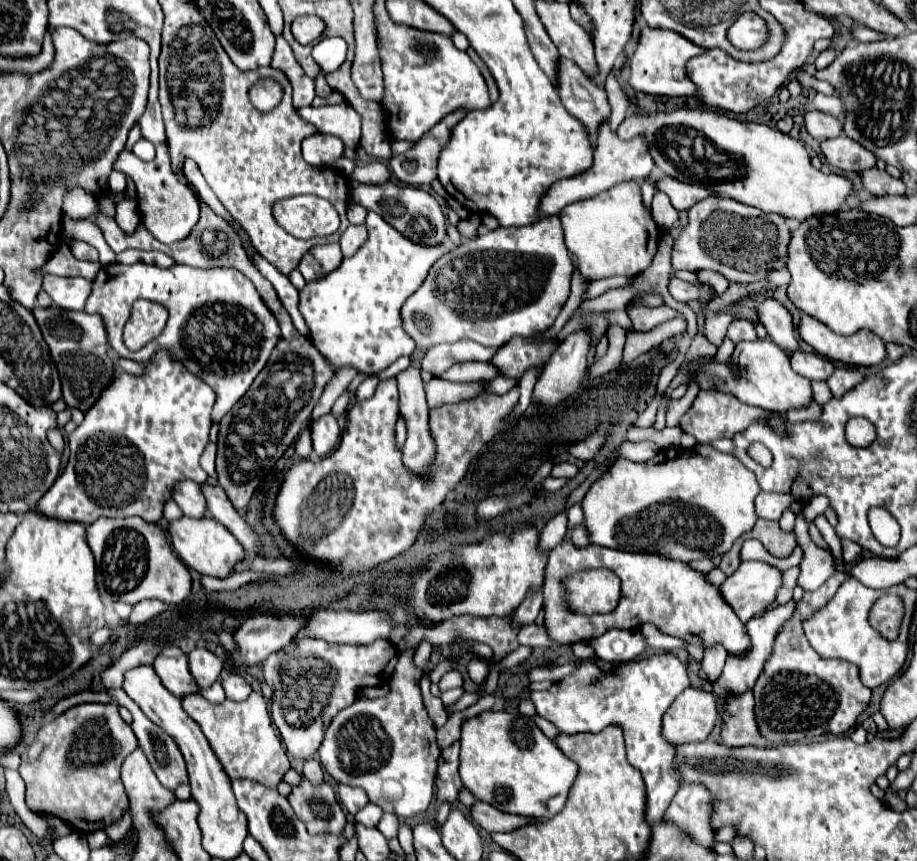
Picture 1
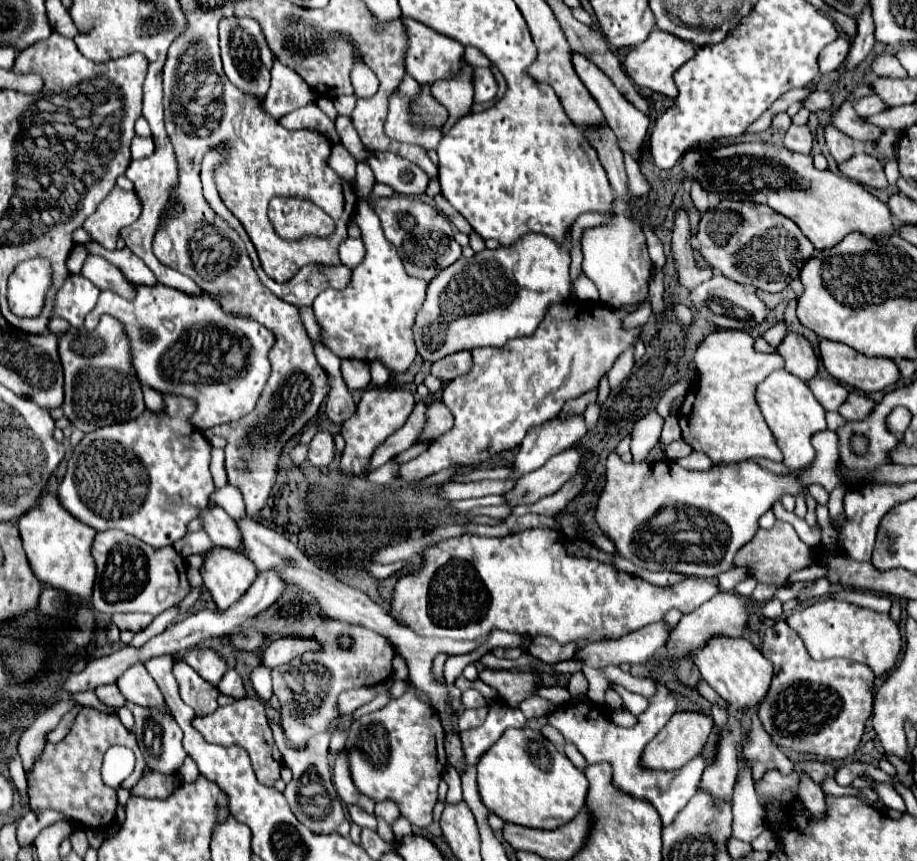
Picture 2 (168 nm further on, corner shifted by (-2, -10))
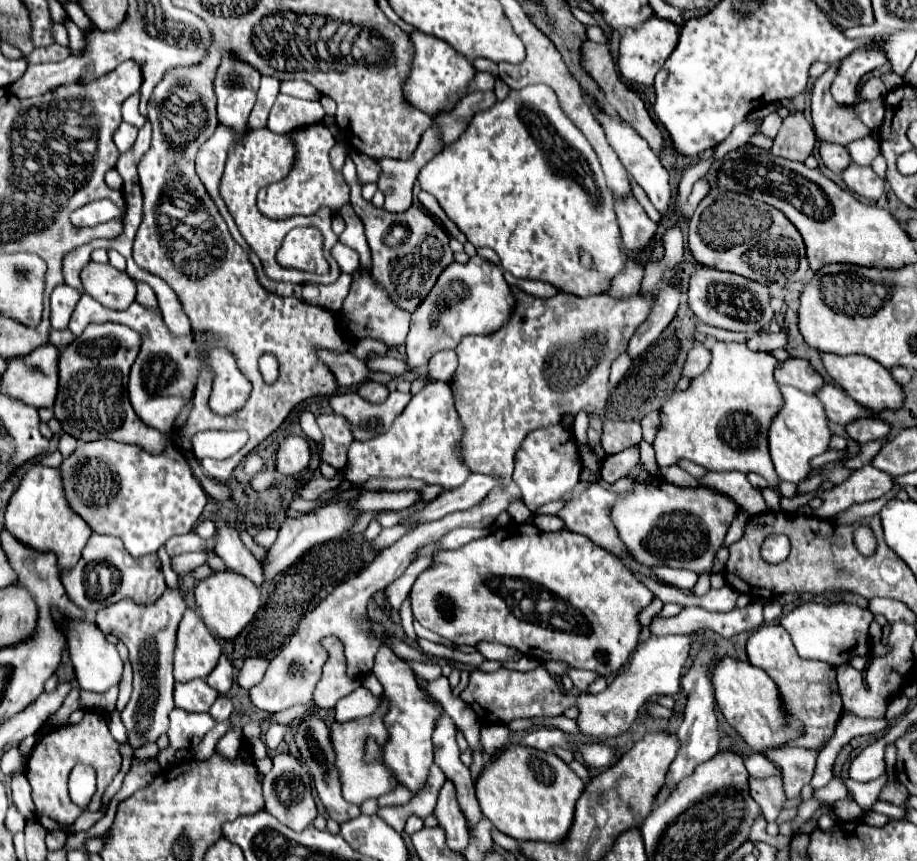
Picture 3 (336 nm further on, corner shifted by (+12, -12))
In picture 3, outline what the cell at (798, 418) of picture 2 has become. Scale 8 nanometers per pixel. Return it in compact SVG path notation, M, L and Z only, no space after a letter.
M781 387L785 405L777 419L773 419L773 427L769 429L769 451L773 455L775 471L781 481L801 483L811 473L811 457L821 455L829 449L831 431L829 419L825 415L823 403L815 395L801 393L795 387Z

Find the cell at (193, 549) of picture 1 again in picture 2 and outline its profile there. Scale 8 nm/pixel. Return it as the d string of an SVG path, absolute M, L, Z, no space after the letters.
M213 547L203 553L201 577L213 595L217 609L227 609L251 587L251 581L257 577L257 569L247 557L243 557L243 553Z

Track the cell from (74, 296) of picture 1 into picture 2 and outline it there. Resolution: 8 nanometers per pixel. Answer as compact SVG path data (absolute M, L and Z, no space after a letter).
M69 275L55 295L55 315L67 319L71 327L83 329L85 315L95 307L99 289L83 275Z

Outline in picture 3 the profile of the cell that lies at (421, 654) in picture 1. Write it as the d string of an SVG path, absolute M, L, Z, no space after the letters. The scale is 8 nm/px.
M359 687L335 705L335 719L339 723L345 723L351 719L371 715L377 709L377 705L379 705L379 699L375 695L371 695L365 687Z

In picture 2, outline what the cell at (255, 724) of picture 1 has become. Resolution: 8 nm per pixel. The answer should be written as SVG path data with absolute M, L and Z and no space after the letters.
M245 697L245 699L233 701L231 705L219 707L217 711L213 711L209 715L197 717L193 721L193 725L203 735L203 739L207 743L215 743L215 745L223 745L223 747L237 745L237 747L245 749L249 753L249 757L251 757L253 771L255 771L257 781L261 785L273 787L275 781L281 779L279 771L283 767L283 757L281 757L279 747L273 741L273 733L271 733L269 719L267 719L267 713L265 713L265 703L261 699L257 699L257 697Z

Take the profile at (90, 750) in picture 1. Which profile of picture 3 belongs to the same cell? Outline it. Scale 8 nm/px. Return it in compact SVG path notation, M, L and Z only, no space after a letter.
M87 711L85 717L77 725L71 725L65 729L55 729L55 727L49 729L39 739L39 743L35 745L27 761L25 773L33 789L33 801L37 807L35 817L47 831L65 831L65 827L71 827L75 819L83 813L83 809L77 807L69 799L69 793L67 793L67 777L77 763L91 765L97 771L97 793L93 795L91 805L89 805L91 811L97 811L101 809L101 799L103 799L107 785L113 781L113 777L121 769L119 743L109 733L107 721L105 717L101 717L99 711Z

